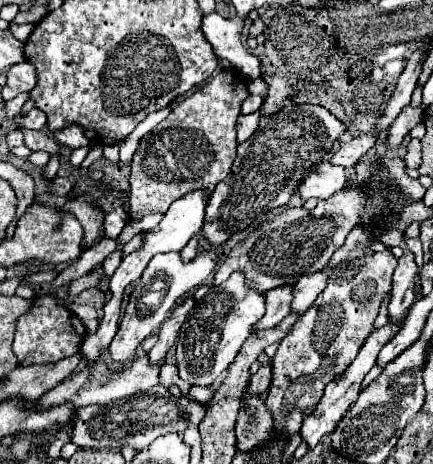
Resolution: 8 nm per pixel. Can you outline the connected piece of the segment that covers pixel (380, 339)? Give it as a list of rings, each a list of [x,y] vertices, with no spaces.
[[[387,322],[383,328],[375,330],[375,332],[367,338],[367,342],[363,344],[363,348],[359,350],[359,354],[357,354],[357,358],[353,360],[353,364],[341,374],[341,378],[339,378],[339,380],[331,380],[331,382],[325,386],[325,392],[323,392],[323,396],[321,396],[321,402],[319,402],[319,404],[315,406],[315,410],[313,410],[309,416],[305,416],[305,420],[303,420],[301,436],[303,436],[303,440],[307,442],[309,448],[317,446],[317,442],[321,440],[321,436],[327,434],[327,432],[331,432],[331,430],[335,428],[335,424],[345,416],[345,412],[349,410],[349,406],[351,406],[351,404],[357,400],[357,396],[359,396],[359,386],[361,386],[361,382],[363,382],[363,376],[375,366],[375,360],[377,360],[379,350],[393,338],[393,334],[399,332],[399,328],[401,328],[401,324]]]

